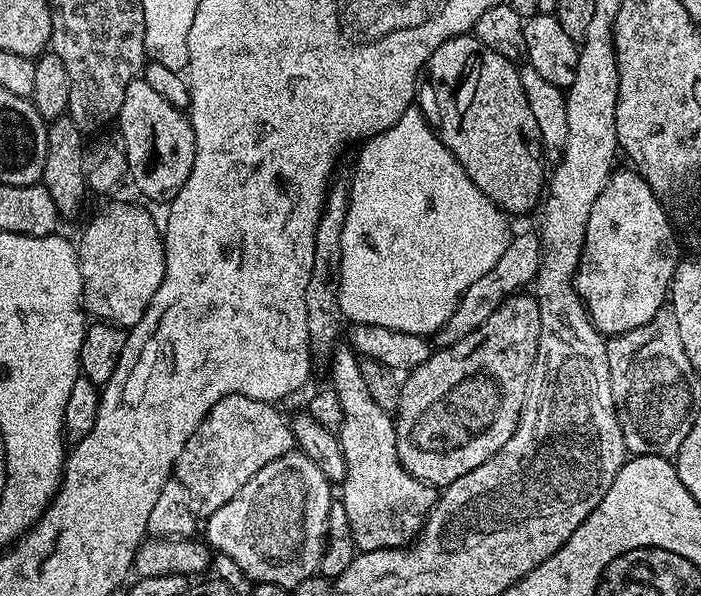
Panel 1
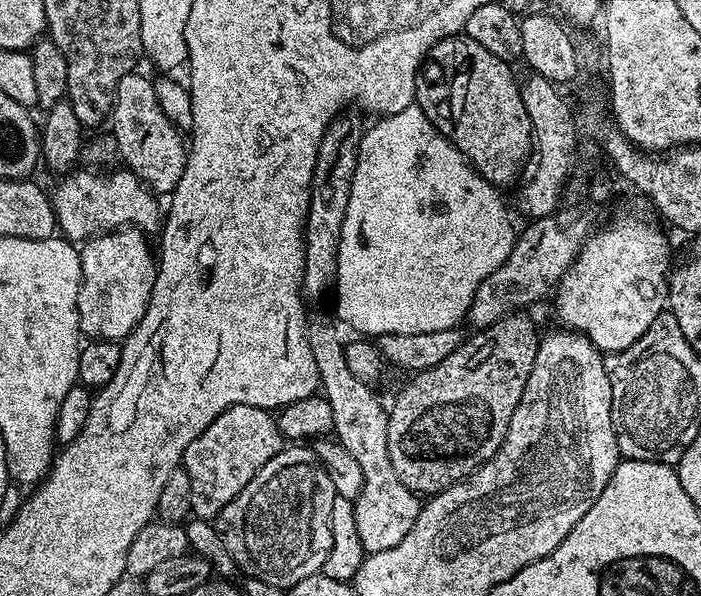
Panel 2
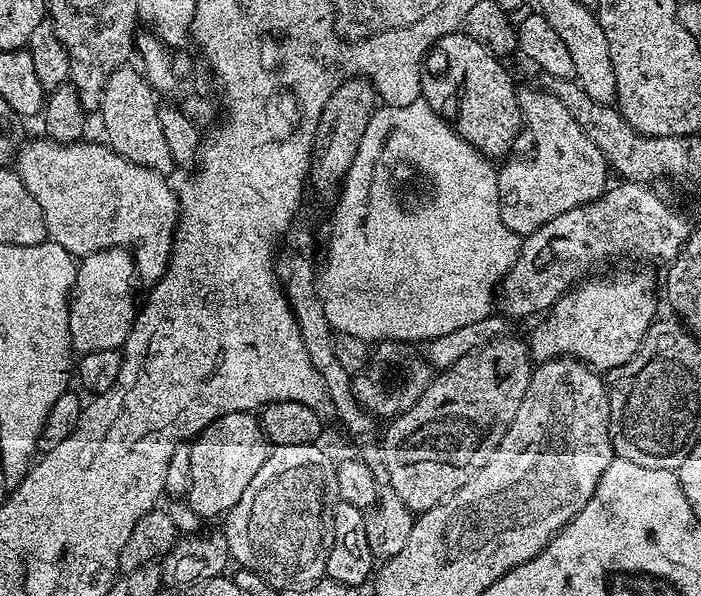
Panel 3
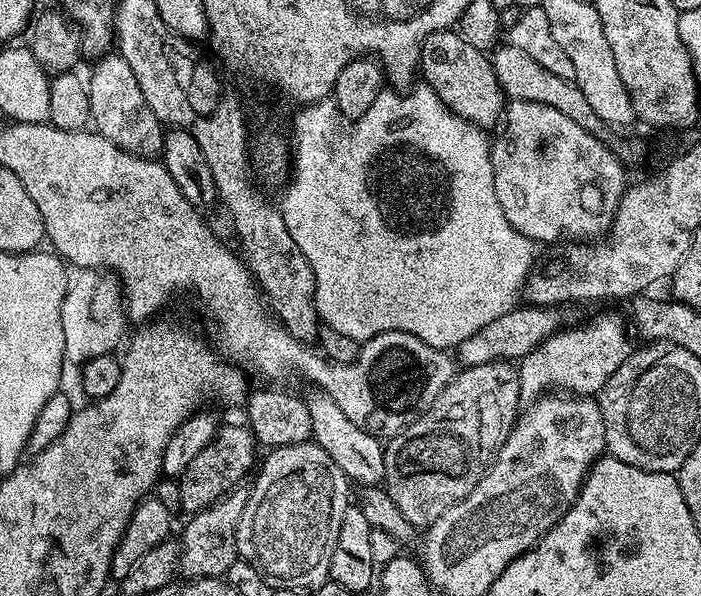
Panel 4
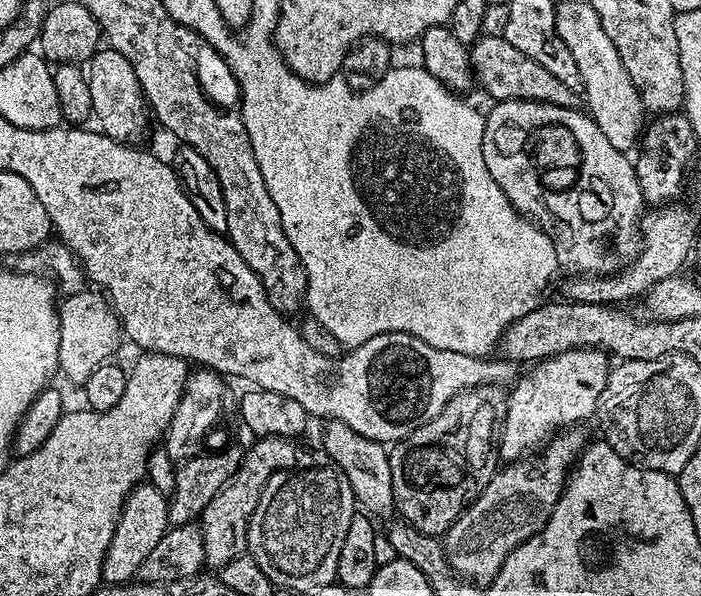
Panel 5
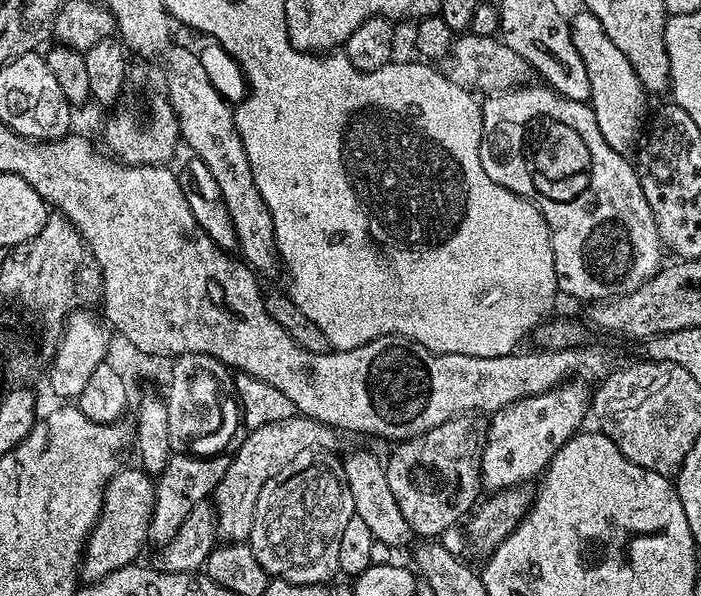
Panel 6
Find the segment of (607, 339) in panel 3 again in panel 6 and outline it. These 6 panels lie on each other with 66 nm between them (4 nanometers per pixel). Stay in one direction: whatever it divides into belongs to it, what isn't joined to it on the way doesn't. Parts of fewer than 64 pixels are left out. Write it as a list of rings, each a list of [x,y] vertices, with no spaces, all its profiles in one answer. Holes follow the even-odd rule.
[[[565,382],[542,394],[534,394],[491,413],[488,433],[482,436],[479,449],[480,478],[488,490],[527,485],[527,480],[539,477],[554,454],[571,436],[590,412],[590,388],[584,382]]]

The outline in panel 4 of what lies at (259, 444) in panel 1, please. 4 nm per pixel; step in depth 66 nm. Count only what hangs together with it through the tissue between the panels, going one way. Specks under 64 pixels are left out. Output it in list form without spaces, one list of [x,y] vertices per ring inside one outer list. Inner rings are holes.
[[[221,423],[216,429],[216,436],[202,450],[202,454],[198,454],[190,462],[189,468],[179,478],[183,511],[188,512],[188,514],[195,514],[201,508],[207,508],[208,505],[219,500],[221,496],[231,492],[243,481],[240,479],[248,471],[250,471],[249,473],[253,471],[254,465],[257,463],[256,452],[258,453],[258,445],[247,423]],[[252,463],[254,463],[253,468]]]

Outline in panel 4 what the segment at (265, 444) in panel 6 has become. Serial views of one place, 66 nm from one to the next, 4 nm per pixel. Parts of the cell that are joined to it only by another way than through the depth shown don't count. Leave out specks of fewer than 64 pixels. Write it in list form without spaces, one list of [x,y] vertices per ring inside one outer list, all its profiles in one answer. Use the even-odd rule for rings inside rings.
[[[237,486],[231,492],[220,497],[207,508],[201,508],[191,517],[192,520],[184,528],[184,540],[180,550],[179,571],[185,577],[211,580],[227,577],[230,566],[238,559],[236,554],[236,527],[242,518],[242,510],[246,510],[249,489]]]

